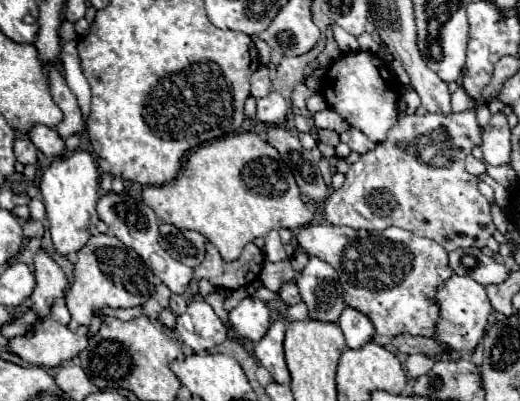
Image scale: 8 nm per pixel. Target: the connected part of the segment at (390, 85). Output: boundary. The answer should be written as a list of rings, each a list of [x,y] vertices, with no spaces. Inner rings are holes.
[[[356,52],[356,54],[344,54],[326,72],[326,82],[334,90],[330,92],[330,96],[326,96],[328,106],[336,114],[340,114],[352,128],[364,132],[366,138],[376,144],[384,142],[388,130],[398,122],[396,108],[402,86],[388,68],[390,68],[388,62],[374,56],[372,52]]]

